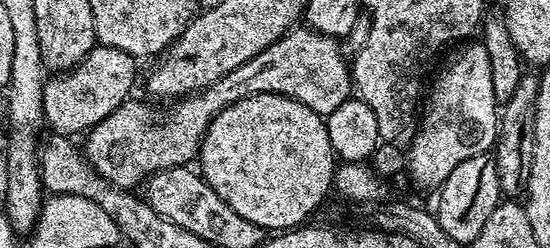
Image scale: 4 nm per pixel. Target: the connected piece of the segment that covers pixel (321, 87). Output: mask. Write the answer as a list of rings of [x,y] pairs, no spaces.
[[[299,28],[288,29],[268,49],[241,63],[241,67],[229,71],[229,75],[217,79],[212,83],[215,89],[223,89],[223,93],[238,93],[241,97],[248,97],[252,93],[281,93],[305,103],[305,107],[324,119],[337,111],[341,103],[350,101],[353,97],[351,69],[343,58],[343,49],[339,46],[342,44],[316,29]]]

